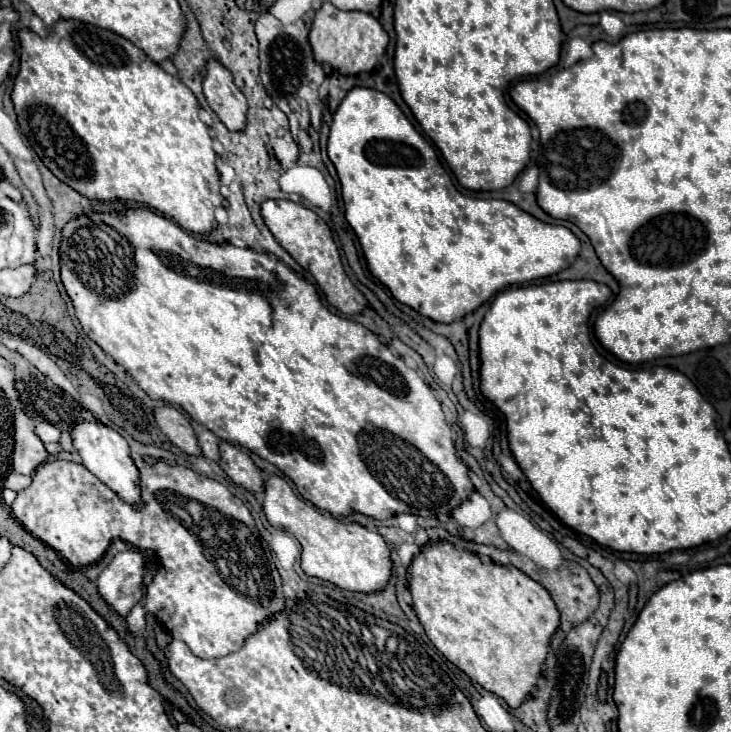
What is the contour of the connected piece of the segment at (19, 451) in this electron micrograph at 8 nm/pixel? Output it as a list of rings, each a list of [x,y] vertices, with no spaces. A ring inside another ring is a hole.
[[[19,411],[15,415],[15,445],[11,453],[11,467],[15,473],[31,475],[37,465],[47,461],[47,451],[43,441],[33,433],[31,419]]]

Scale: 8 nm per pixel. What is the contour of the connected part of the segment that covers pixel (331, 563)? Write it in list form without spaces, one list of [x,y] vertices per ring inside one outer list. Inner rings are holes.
[[[269,475],[265,479],[263,491],[263,511],[267,521],[291,533],[299,539],[301,551],[301,569],[311,575],[335,583],[341,589],[349,591],[379,591],[385,587],[391,575],[391,559],[389,547],[377,531],[369,531],[359,523],[343,523],[333,519],[327,513],[321,513],[313,505],[307,505],[301,497],[293,493],[289,483],[277,475]]]

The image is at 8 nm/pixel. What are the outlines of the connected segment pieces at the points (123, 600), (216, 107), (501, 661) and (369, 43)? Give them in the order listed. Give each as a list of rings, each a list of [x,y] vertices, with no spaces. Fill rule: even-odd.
[[[127,549],[123,553],[117,553],[113,557],[113,561],[97,577],[97,591],[99,591],[99,595],[103,595],[105,603],[113,611],[127,617],[131,607],[135,603],[139,603],[143,597],[143,553],[137,549]]]
[[[209,59],[205,65],[203,93],[209,107],[229,131],[241,131],[245,127],[247,99],[235,87],[231,71],[225,69],[217,59]]]
[[[445,539],[423,545],[409,565],[409,575],[413,611],[425,627],[429,641],[473,681],[505,699],[511,709],[517,709],[537,685],[541,677],[541,665],[547,657],[549,639],[559,625],[559,611],[547,589],[535,583],[529,575],[523,575],[523,571],[517,567],[483,563],[475,553],[459,551]]]
[[[325,1],[321,9],[315,11],[309,31],[309,43],[315,55],[315,63],[327,63],[341,75],[353,77],[361,71],[373,71],[377,67],[379,57],[385,53],[389,37],[375,17],[361,11],[341,11]]]

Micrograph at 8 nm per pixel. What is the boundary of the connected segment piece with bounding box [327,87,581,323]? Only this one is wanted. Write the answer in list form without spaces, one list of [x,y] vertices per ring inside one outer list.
[[[355,87],[345,95],[345,99],[341,101],[339,109],[333,115],[331,133],[329,133],[329,141],[327,141],[327,155],[329,155],[331,163],[335,165],[339,181],[341,181],[341,195],[343,195],[343,203],[345,203],[347,223],[351,225],[351,229],[355,231],[355,235],[361,243],[361,249],[367,259],[367,267],[369,267],[371,275],[379,283],[383,283],[399,303],[419,311],[423,317],[433,319],[435,323],[453,323],[453,321],[463,319],[465,315],[473,313],[477,307],[481,307],[485,301],[489,301],[497,291],[505,289],[507,285],[519,285],[519,283],[527,283],[533,279],[543,279],[543,277],[549,277],[553,273],[567,269],[575,261],[579,249],[581,249],[579,239],[563,225],[547,225],[503,199],[473,199],[473,197],[459,193],[455,189],[449,173],[443,169],[435,149],[423,139],[423,135],[417,133],[417,129],[407,121],[403,111],[381,91]]]

